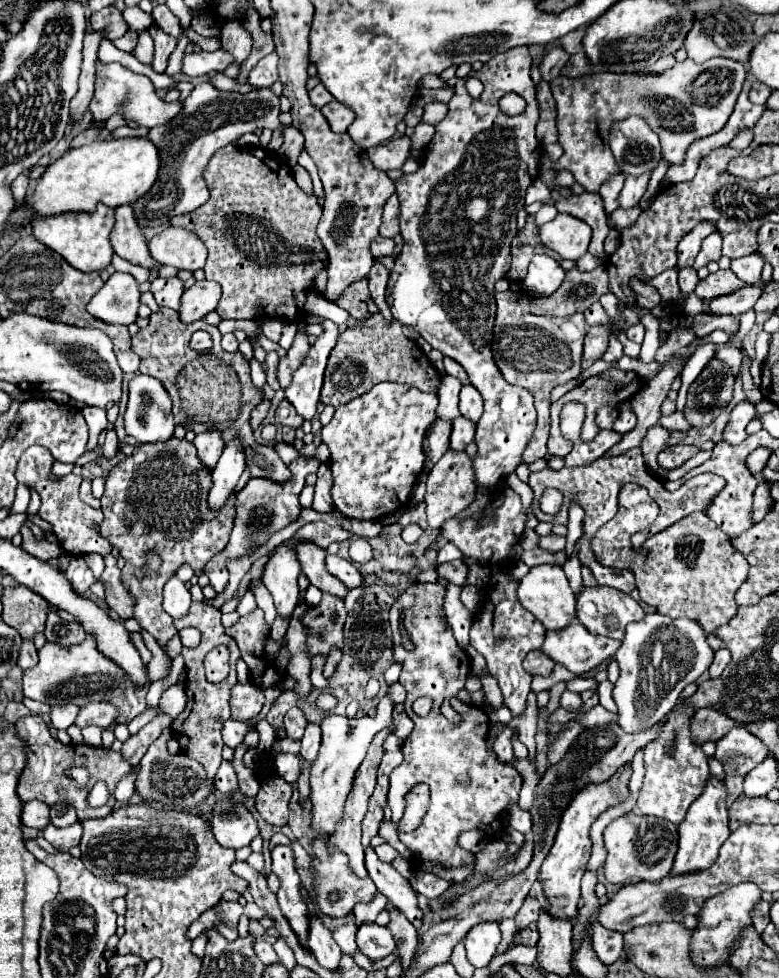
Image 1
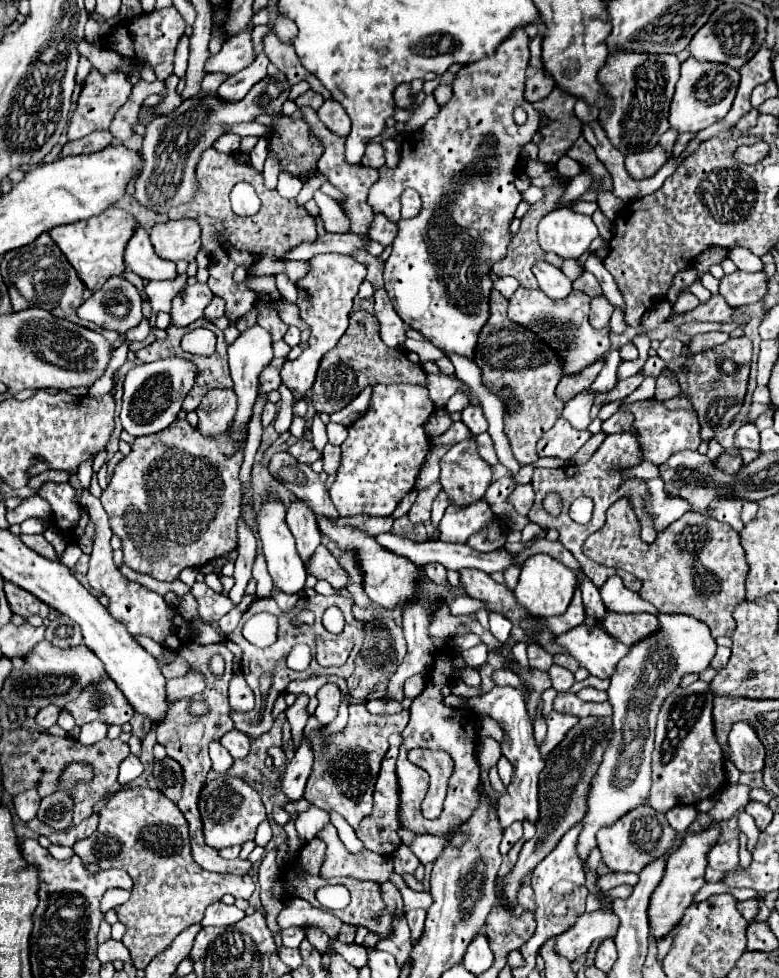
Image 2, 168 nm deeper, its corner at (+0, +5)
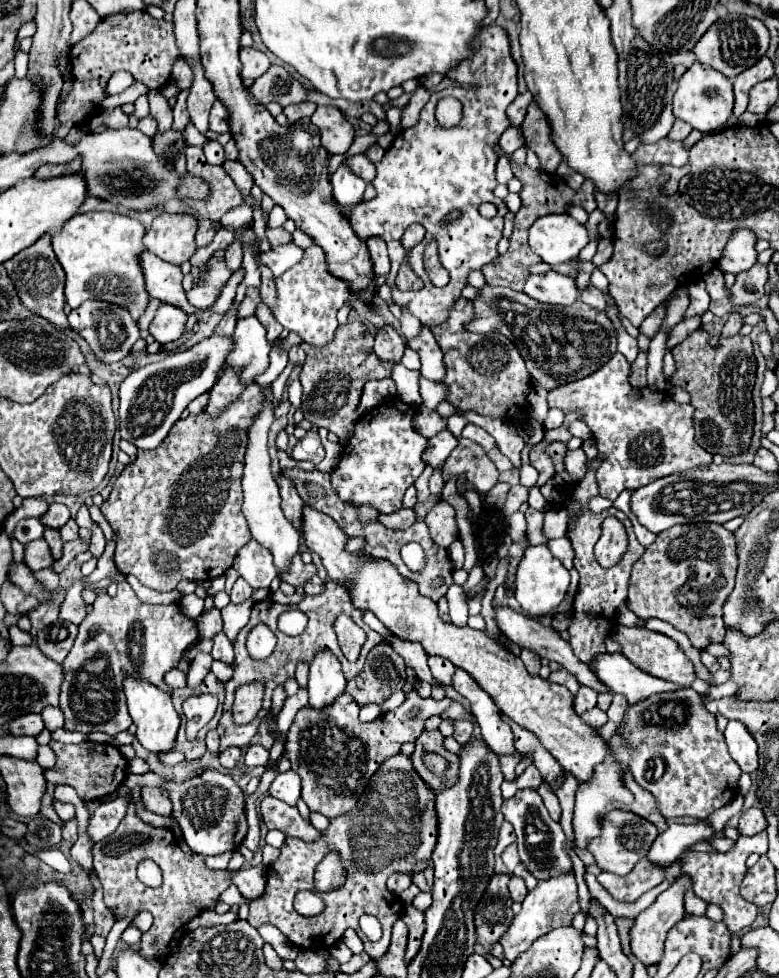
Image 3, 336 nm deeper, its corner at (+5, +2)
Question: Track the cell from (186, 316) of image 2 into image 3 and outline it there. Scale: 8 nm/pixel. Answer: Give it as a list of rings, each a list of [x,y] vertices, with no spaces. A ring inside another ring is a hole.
[[[160,305],[152,323],[150,323],[150,335],[160,343],[170,343],[180,339],[184,325],[186,325],[186,315],[184,311],[176,309],[176,307],[168,307],[168,305]]]

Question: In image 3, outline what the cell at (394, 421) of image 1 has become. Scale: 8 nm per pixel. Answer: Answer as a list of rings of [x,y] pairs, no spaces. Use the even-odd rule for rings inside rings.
[[[400,399],[374,409],[356,423],[354,437],[344,445],[342,461],[332,471],[332,485],[340,499],[354,505],[372,505],[380,513],[392,513],[402,507],[404,493],[424,471],[422,453],[426,437],[412,427],[416,409]]]

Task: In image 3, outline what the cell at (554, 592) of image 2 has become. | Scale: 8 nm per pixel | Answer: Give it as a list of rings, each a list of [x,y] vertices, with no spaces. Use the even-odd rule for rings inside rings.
[[[530,545],[518,565],[518,571],[516,571],[514,597],[518,599],[518,603],[522,605],[524,611],[540,617],[540,615],[556,609],[562,603],[562,599],[566,597],[568,585],[570,585],[570,573],[560,563],[560,559],[556,559],[550,553],[548,545]]]

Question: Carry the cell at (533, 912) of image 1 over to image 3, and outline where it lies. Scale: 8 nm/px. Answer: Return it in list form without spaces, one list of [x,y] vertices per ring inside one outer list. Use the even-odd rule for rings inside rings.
[[[512,875],[512,877],[510,877],[508,887],[510,887],[510,895],[512,895],[512,899],[514,899],[514,901],[518,901],[518,903],[522,903],[522,901],[524,901],[524,897],[528,895],[528,889],[526,889],[526,883],[524,883],[524,879],[522,879],[522,877]]]

